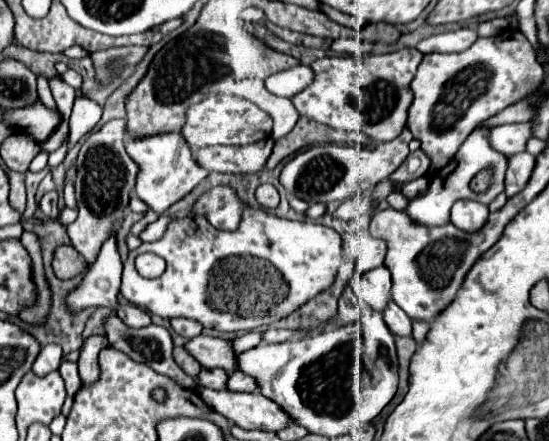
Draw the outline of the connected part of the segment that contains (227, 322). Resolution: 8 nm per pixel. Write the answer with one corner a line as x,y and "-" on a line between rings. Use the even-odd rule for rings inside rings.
245,204
241,214
239,228
233,232
213,228
205,216
189,212
187,216
169,222
165,234
151,244
141,244
137,250
129,252
129,258
123,264
125,278
121,280
121,294
135,306
163,316
175,318
185,316
201,322
205,328
215,328
219,332
249,332
259,326
269,326
271,322
285,318
287,314
295,312
303,302
315,298
335,282
337,268
341,264
341,236
323,224
305,220
287,220
265,212
263,208
253,208
-
141,252
153,252
167,262
165,272
159,278
143,278
135,270
135,256
-
253,260
255,260
255,294
253,294
-
213,268
221,268
221,286
215,284
215,294
211,294
211,274

